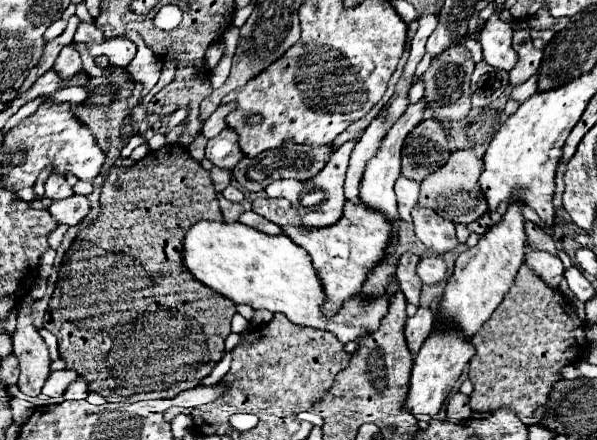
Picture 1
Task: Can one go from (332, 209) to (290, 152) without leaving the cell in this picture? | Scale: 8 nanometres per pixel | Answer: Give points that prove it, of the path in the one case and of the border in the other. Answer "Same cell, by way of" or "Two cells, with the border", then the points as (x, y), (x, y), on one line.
Two cells, with the border (265, 190), (272, 182), (281, 179), (304, 181), (313, 178), (331, 160), (333, 151)

